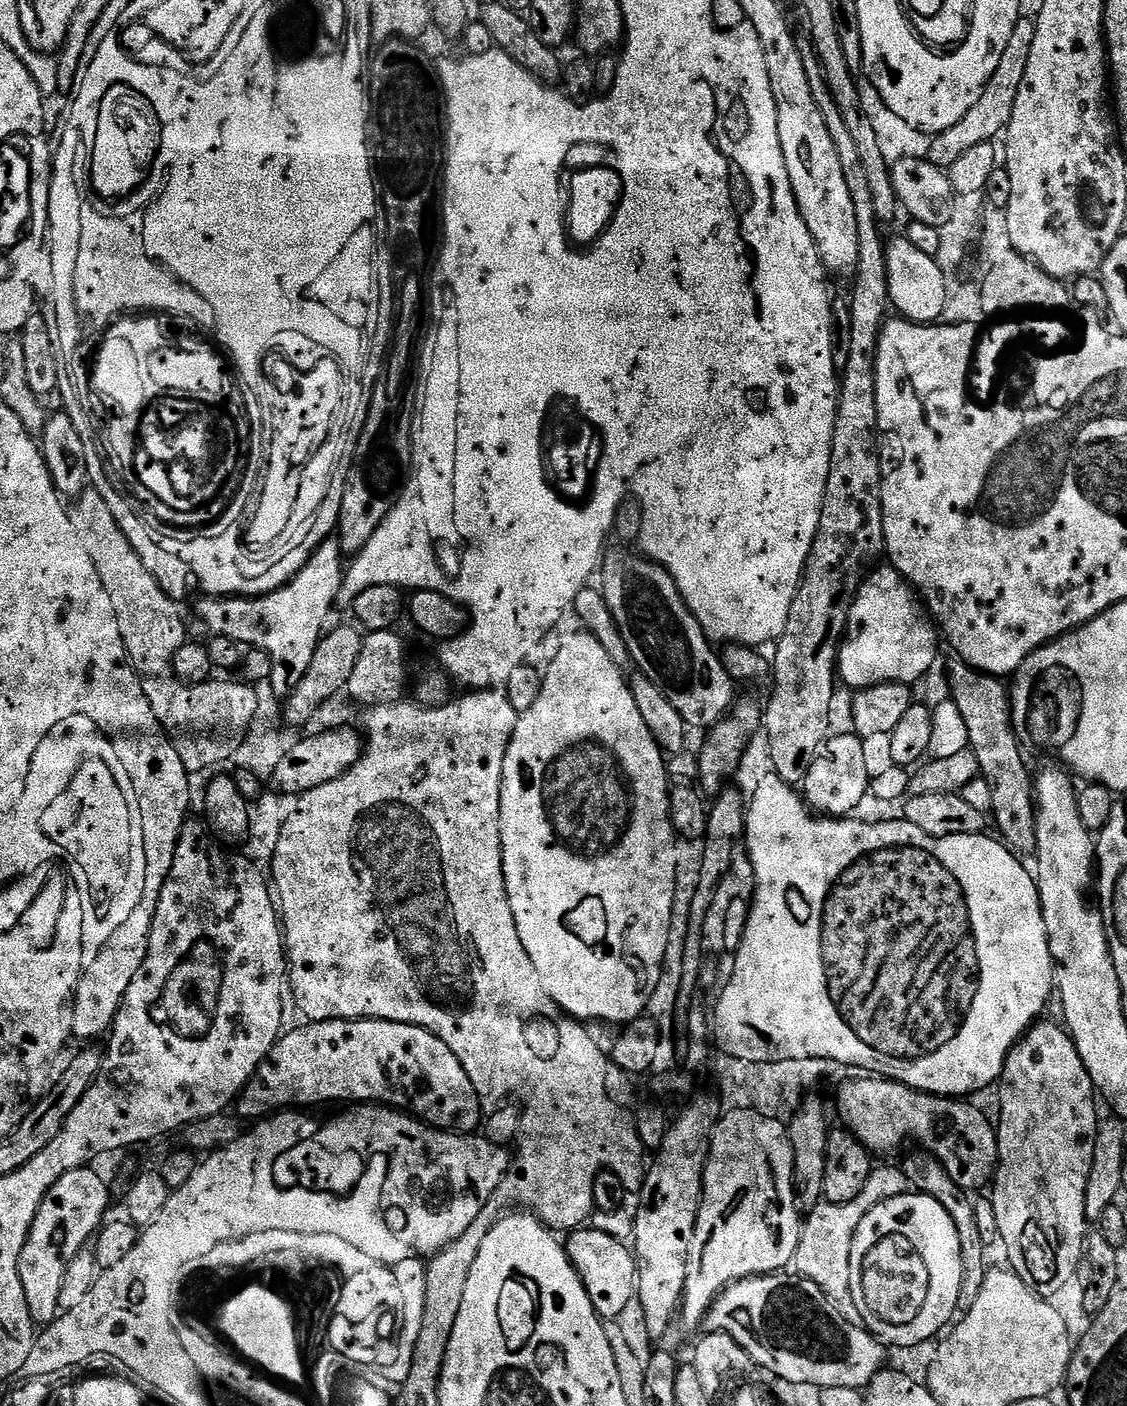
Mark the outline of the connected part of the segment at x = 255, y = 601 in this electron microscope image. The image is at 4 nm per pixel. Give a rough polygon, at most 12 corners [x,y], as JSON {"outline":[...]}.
{"outline":[[327,538],[292,581],[200,598],[209,633],[270,654],[274,694],[302,682],[345,569]]}

